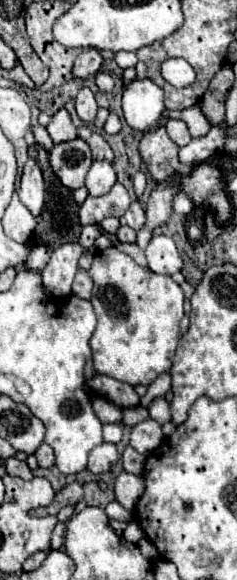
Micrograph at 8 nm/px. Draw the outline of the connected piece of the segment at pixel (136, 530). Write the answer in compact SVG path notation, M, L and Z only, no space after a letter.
M136 521L128 523L128 527L124 529L124 539L126 539L126 541L130 541L130 543L138 543L142 537L144 537L144 533L142 533L140 525L138 525Z

